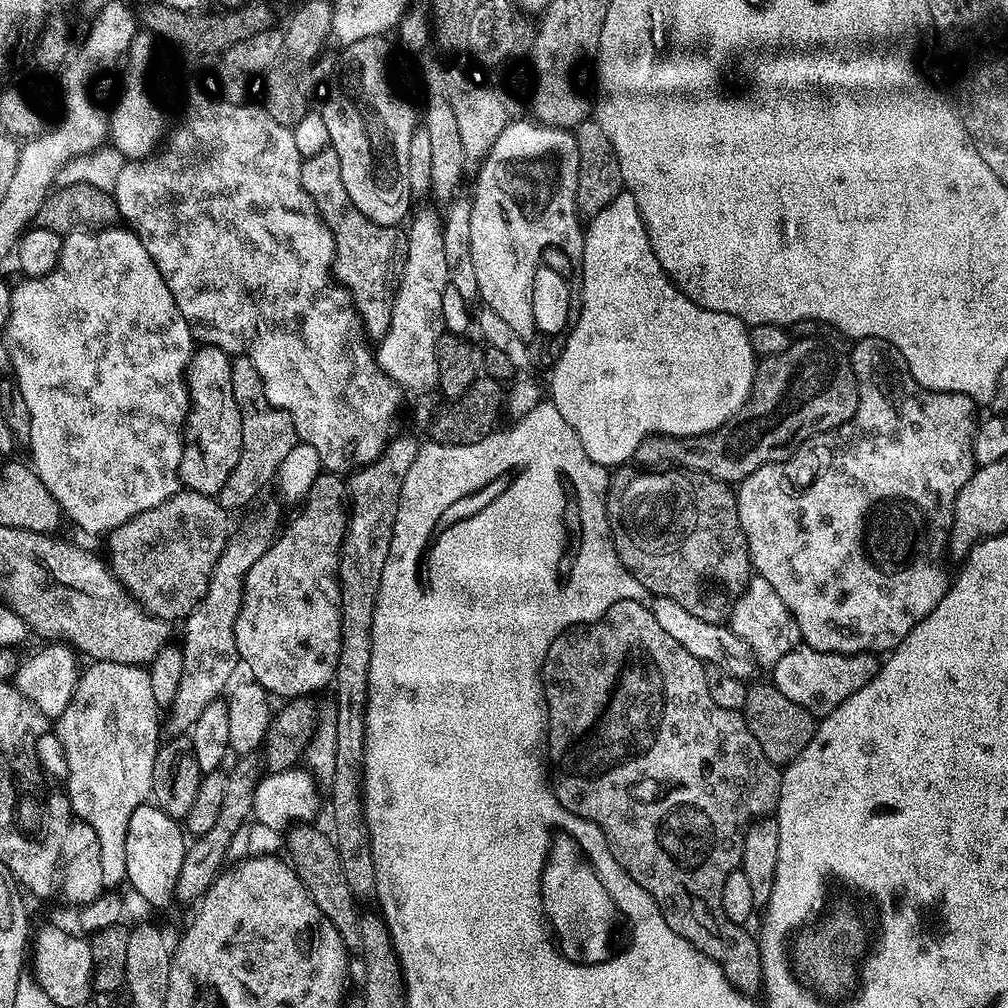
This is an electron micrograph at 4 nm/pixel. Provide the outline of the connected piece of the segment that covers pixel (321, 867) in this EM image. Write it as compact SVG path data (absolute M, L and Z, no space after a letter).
M310 822L293 823L285 833L288 852L286 856L292 869L298 874L299 880L314 898L319 912L330 918L331 924L338 930L339 937L342 938L344 947L349 953L356 954L362 948L361 915L359 910L356 910L358 902L353 898L353 892L346 882L335 841L327 831L324 832Z

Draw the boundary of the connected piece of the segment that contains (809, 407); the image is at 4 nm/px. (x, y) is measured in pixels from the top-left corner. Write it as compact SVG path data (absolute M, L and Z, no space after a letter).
M793 339L782 354L765 356L757 363L756 377L746 402L724 425L701 436L647 436L641 442L635 459L637 465L648 470L675 466L680 470L712 476L716 480L739 482L762 466L787 460L797 446L805 444L811 436L842 426L857 410L858 386L851 363L816 340Z

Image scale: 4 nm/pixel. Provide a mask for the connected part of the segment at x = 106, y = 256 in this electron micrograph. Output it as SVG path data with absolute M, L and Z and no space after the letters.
M124 226L67 233L56 269L44 276L33 276L21 281L20 285L12 288L10 316L8 324L2 329L2 343L8 351L11 375L30 410L30 440L27 442L27 447L32 449L30 464L67 519L69 516L84 532L110 533L122 526L122 522L142 514L142 510L150 510L181 491L180 458L184 449L184 421L189 406L186 369L194 351L193 325L178 310L174 294L170 294L158 266L154 266L154 258L146 254L146 246L142 246L135 232Z

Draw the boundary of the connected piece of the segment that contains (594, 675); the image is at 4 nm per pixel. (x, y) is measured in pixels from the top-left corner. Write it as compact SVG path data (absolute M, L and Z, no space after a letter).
M623 600L622 602L614 602L614 606L610 606L610 610L606 610L606 614L602 618L598 618L589 624L573 624L560 631L558 638L554 638L554 642L550 642L550 650L546 650L546 658L544 665L540 671L540 676L544 680L544 703L546 705L546 756L556 767L556 776L554 772L554 791L558 802L562 806L566 806L566 810L570 810L574 814L578 814L583 820L594 822L602 830L602 834L606 838L606 842L610 846L610 850L614 854L614 858L626 871L630 874L630 878L634 878L634 882L638 882L638 886L642 886L642 890L646 890L654 898L654 902L660 908L660 913L666 918L666 922L670 926L670 930L674 930L674 934L678 934L682 938L686 938L686 942L690 942L702 954L706 954L713 962L722 970L722 974L726 974L726 978L734 985L738 991L745 994L752 994L757 991L760 983L760 947L755 935L748 936L748 928L730 922L730 918L724 916L722 910L722 886L726 878L731 872L737 871L740 867L740 859L742 858L742 842L744 841L744 830L755 818L764 818L769 814L775 813L776 803L780 801L780 777L781 769L777 765L772 764L762 754L762 746L758 746L758 742L754 738L754 734L750 734L750 730L746 726L743 715L734 710L722 710L722 706L718 706L718 702L714 702L714 698L710 698L710 686L706 686L706 665L694 658L694 654L690 654L690 650L678 646L678 642L674 642L674 638L670 638L670 634L666 634L666 630L662 630L662 626L658 626L657 620L654 619L651 607L647 603L639 604L633 600Z

